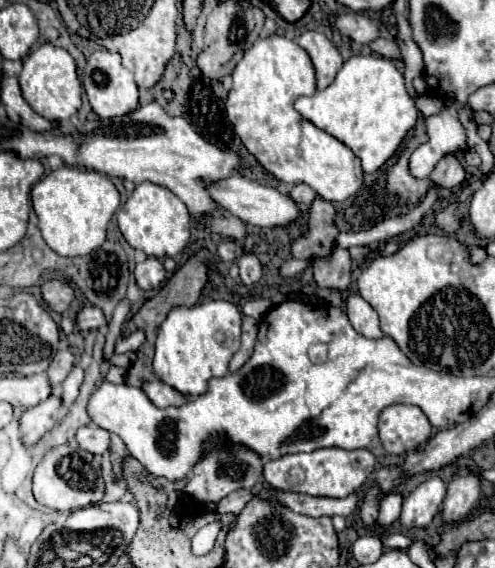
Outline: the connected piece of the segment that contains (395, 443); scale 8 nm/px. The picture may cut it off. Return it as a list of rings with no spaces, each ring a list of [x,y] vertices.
[[[390,405],[380,413],[378,431],[384,449],[400,455],[426,443],[432,435],[432,425],[416,405]]]

